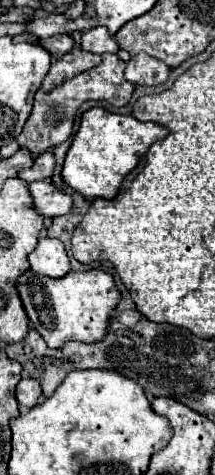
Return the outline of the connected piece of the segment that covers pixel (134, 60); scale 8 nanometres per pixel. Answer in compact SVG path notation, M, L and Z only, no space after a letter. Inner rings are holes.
M144 52L132 56L126 64L126 80L132 84L140 84L140 86L156 86L168 80L168 72L170 68L166 64L162 64L162 60L156 60Z

